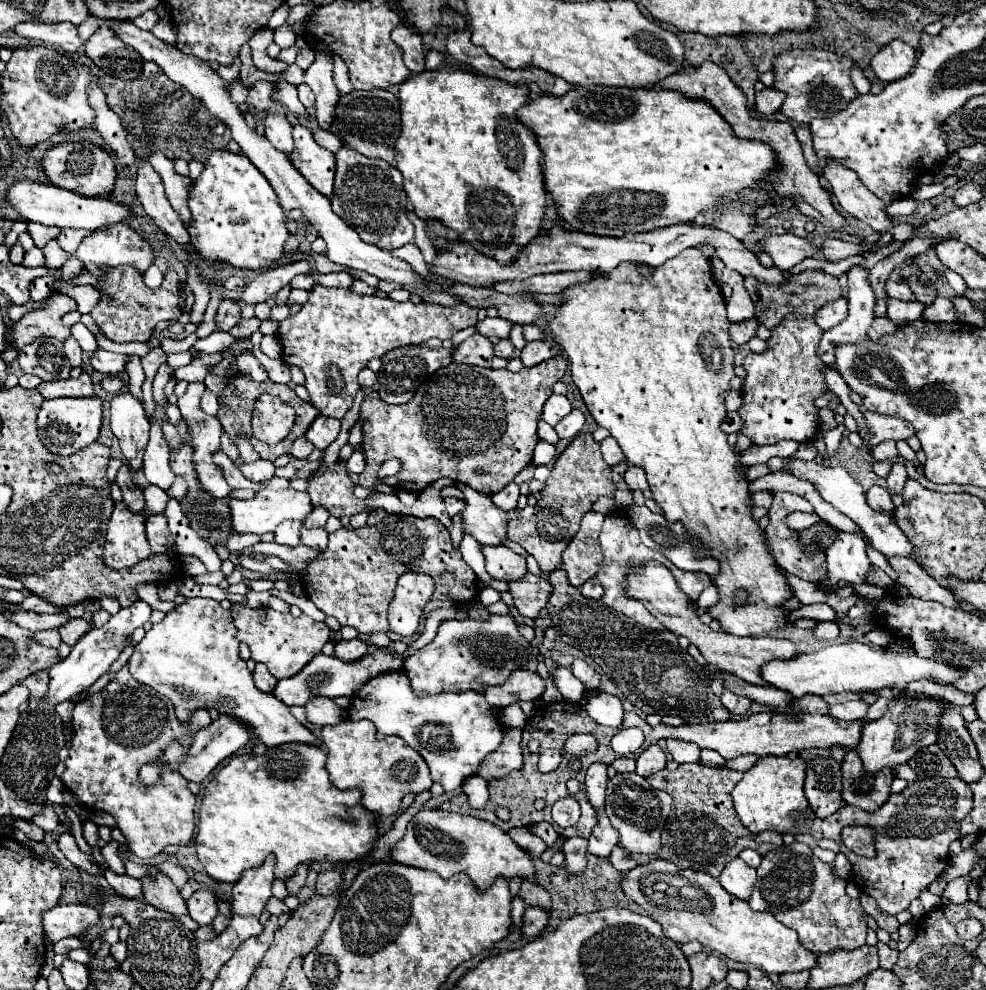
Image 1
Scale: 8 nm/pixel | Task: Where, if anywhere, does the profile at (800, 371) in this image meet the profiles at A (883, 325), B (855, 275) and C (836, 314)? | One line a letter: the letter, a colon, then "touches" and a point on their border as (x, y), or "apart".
A: apart
B: touches (817, 351)
C: touches (817, 324)

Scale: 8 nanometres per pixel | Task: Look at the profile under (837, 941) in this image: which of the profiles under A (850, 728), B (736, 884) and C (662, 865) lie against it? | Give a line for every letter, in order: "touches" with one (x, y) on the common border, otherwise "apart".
A: apart
B: touches (754, 884)
C: touches (782, 924)

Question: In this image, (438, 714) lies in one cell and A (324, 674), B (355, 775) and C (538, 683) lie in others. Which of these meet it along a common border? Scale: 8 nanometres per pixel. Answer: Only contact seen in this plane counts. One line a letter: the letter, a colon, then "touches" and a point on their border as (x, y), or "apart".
A: touches (373, 677)
B: touches (402, 741)
C: touches (489, 703)

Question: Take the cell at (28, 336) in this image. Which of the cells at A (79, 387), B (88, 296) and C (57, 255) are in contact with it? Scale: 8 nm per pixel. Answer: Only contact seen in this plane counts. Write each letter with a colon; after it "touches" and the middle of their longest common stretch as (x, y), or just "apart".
A: apart
B: touches (69, 296)
C: apart

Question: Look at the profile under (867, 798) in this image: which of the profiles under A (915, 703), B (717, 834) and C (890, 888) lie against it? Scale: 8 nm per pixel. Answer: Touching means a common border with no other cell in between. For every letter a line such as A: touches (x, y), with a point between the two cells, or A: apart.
A: touches (863, 765)
B: apart
C: touches (868, 810)

